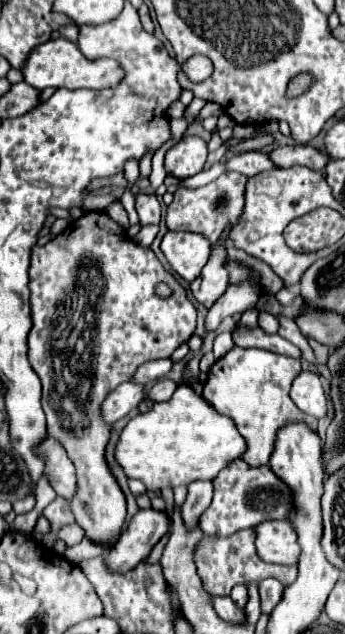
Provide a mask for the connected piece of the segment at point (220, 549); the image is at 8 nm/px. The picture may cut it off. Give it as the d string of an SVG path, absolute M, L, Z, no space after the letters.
M239 530L229 538L203 538L195 550L195 564L205 590L213 596L229 596L235 584L249 584L261 582L265 578L275 578L283 586L289 586L293 584L293 578L297 578L297 568L273 566L259 558L253 546L253 530Z

